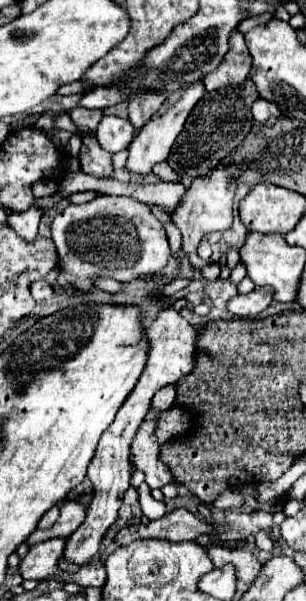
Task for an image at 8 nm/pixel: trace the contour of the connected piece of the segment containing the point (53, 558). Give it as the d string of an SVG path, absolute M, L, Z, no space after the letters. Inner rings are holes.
M52 538L34 544L26 558L20 562L20 574L24 580L46 580L58 574L58 560L66 546L66 538Z

